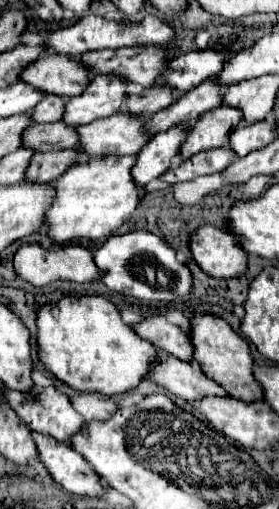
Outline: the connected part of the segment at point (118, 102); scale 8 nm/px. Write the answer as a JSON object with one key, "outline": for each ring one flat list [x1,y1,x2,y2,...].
{"outline":[[90,77,88,79,88,85,86,89,78,95,78,97,70,97,64,105,64,117,62,121,66,125,86,125,86,123,92,123,96,119,104,119,104,117,110,117,118,111,122,111,122,101,126,99,126,83,124,81,118,81,118,77]]}

